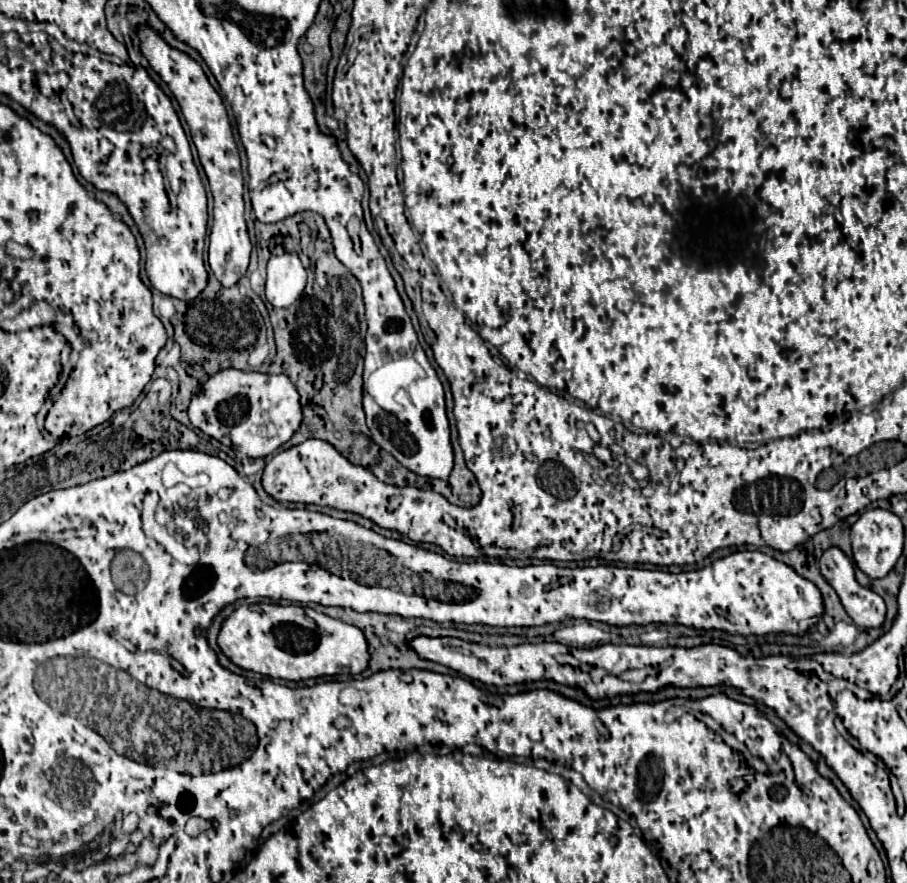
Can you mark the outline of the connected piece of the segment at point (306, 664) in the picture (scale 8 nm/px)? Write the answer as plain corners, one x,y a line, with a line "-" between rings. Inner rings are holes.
244,603
224,621
218,645
238,667
284,681
342,673
358,675
370,661
366,635
358,627
300,605

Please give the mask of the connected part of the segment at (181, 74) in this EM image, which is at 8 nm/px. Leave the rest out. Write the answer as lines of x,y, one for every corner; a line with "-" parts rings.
150,25
138,27
140,37
140,51
148,59
152,71
160,75
160,79
168,85
168,89
174,93
180,111
190,127
192,141
198,149
198,159
202,163
202,169
208,177
210,191
214,197
214,223
210,231
210,245
208,245
208,263
214,273
214,277
222,283
222,287
232,287
244,277
250,261
252,243
246,231
244,221
244,201
242,201
242,171
237,144
232,137
230,121
226,107
220,99
220,95
210,85
204,69
198,61
194,61
190,55
170,47
162,35
152,29

